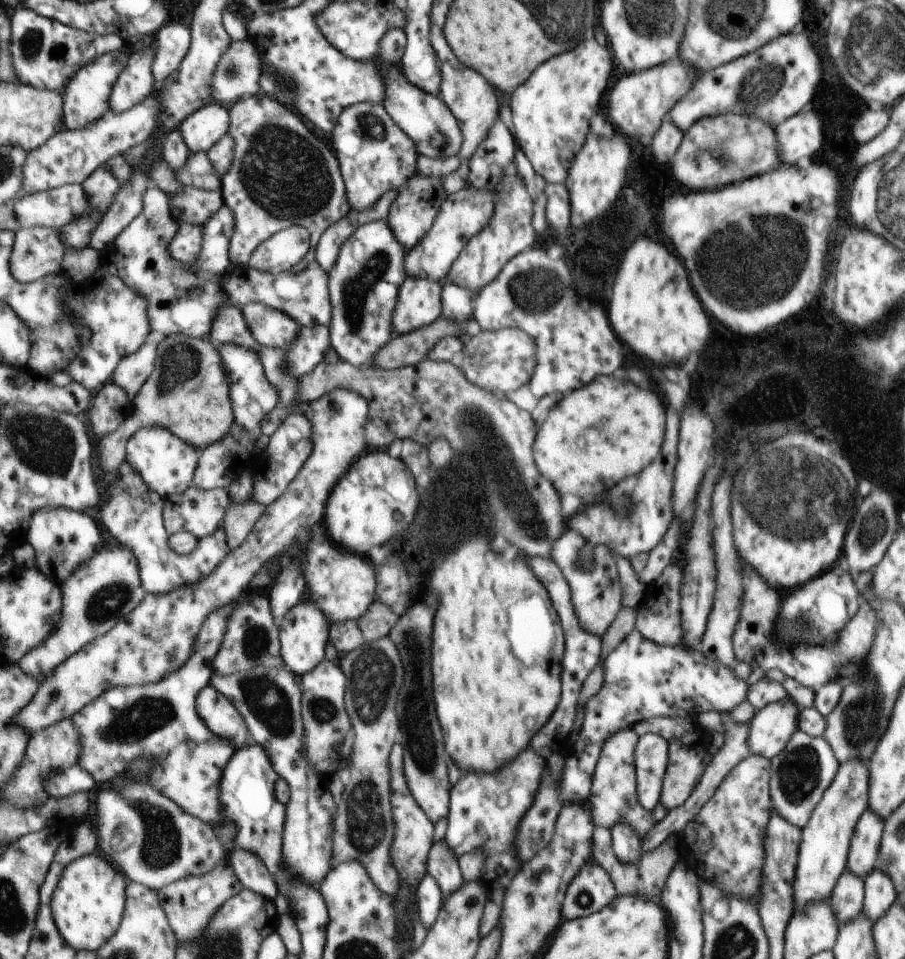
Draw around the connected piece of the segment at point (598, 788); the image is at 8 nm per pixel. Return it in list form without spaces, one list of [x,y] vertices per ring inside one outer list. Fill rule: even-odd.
[[[626,729],[618,731],[605,742],[595,766],[591,791],[587,800],[591,806],[594,826],[612,829],[617,824],[625,824],[633,828],[643,839],[654,828],[657,821],[652,811],[646,810],[638,800],[635,769],[635,746],[638,739],[636,731]]]

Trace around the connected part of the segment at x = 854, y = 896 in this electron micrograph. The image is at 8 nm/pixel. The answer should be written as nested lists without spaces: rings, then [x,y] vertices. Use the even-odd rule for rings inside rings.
[[[844,871],[831,892],[831,907],[839,920],[839,926],[850,922],[863,910],[865,882],[852,871]]]

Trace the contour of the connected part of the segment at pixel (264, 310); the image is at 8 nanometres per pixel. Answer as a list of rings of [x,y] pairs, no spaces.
[[[264,303],[245,304],[241,311],[254,338],[262,347],[288,348],[302,328],[285,312]]]

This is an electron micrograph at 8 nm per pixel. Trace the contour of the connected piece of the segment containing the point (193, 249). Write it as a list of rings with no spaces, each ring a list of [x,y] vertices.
[[[184,220],[178,224],[178,232],[169,244],[170,254],[187,268],[194,267],[203,249],[202,227],[188,224]]]

